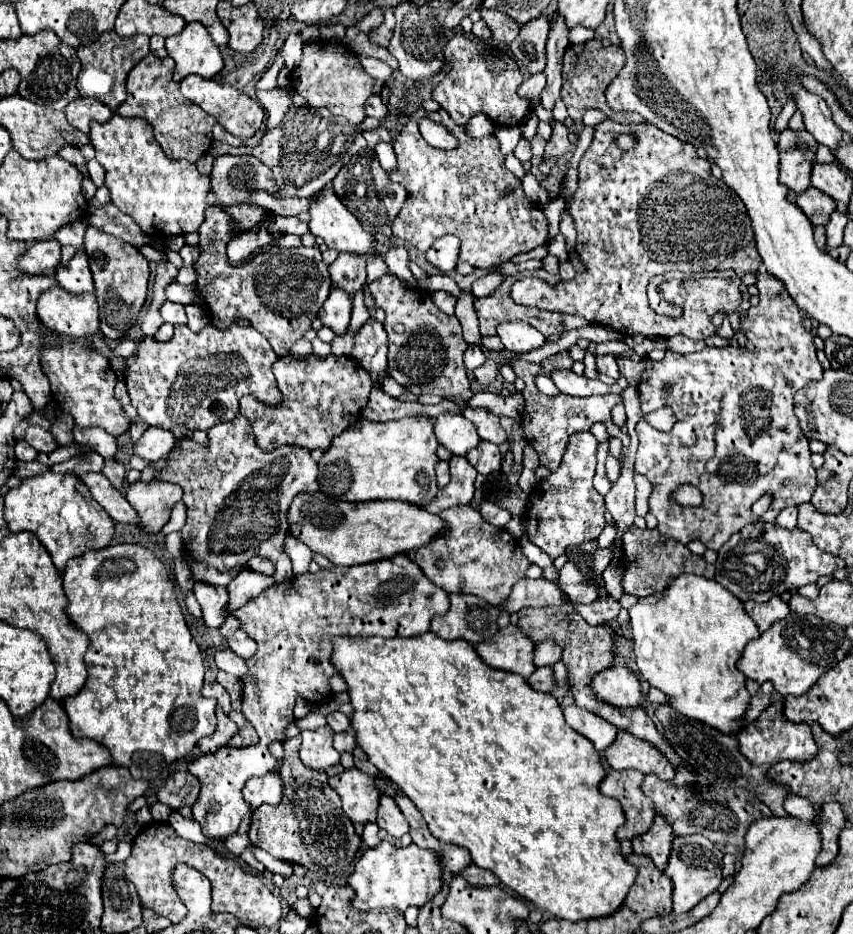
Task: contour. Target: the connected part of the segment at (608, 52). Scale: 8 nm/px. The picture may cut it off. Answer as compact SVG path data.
M598 43L598 51L592 53L588 49L588 45L574 45L568 49L570 53L574 51L576 55L564 55L562 57L562 99L566 103L568 115L574 121L580 121L582 115L588 109L600 109L608 119L618 121L618 123L646 123L640 115L632 115L632 113L614 113L610 111L610 107L606 105L606 87L614 81L614 77L618 77L620 69L626 65L626 55L622 51L620 45L610 45L610 47L602 47Z

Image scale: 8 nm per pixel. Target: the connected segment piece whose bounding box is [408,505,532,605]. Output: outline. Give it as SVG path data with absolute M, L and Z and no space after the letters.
M456 505L442 511L442 519L450 521L446 535L434 539L426 547L420 547L418 551L410 551L408 557L420 565L432 583L446 589L448 593L468 593L482 597L492 605L502 605L508 599L512 587L532 565L520 549L518 555L514 553L516 539L508 531L486 523L482 515L468 505Z

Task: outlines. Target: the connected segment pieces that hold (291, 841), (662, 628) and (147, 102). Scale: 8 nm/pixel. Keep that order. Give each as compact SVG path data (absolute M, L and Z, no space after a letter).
M300 735L284 741L284 759L278 765L280 779L284 783L284 795L278 807L262 805L252 813L250 843L268 851L280 861L302 865L312 873L324 877L326 885L346 885L350 871L354 869L354 857L362 839L356 835L354 825L342 815L340 795L328 785L328 777L322 771L312 771L298 759Z
M686 573L674 579L672 585L662 591L660 599L654 599L654 603L638 601L638 607L630 609L630 625L636 665L640 673L650 685L672 697L670 705L678 709L678 713L712 725L722 733L734 733L740 729L740 715L746 711L750 693L746 691L746 677L742 671L738 671L736 663L742 657L744 647L752 639L758 639L758 629L750 615L744 611L744 603L738 597L730 595L730 591L726 591L714 579Z
M148 55L142 59L128 75L128 99L118 107L118 115L122 117L142 117L154 127L156 141L162 145L164 153L172 159L188 159L196 163L210 147L212 147L212 127L216 121L202 111L200 107L194 107L184 95L180 93L180 85L172 79L174 73L174 61L170 57L154 57Z

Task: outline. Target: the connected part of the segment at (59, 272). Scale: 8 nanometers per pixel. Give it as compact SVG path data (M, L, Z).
M82 249L76 251L76 255L64 265L60 263L56 269L56 281L62 289L68 293L80 295L80 293L92 293L94 287L90 285L90 267L86 253Z

